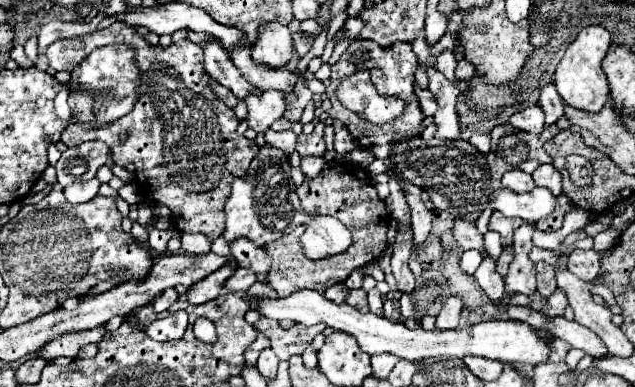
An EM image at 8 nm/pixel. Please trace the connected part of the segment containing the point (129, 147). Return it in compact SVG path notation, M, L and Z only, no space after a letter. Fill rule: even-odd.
M113 22L109 28L85 34L79 38L58 40L52 43L47 51L49 66L55 70L73 70L81 60L85 60L93 50L107 46L111 42L127 42L135 52L137 52L137 66L141 70L143 78L143 94L139 102L135 104L135 110L117 122L87 130L85 126L93 122L93 110L91 106L95 104L95 98L89 96L87 92L73 92L69 94L69 106L73 110L73 116L77 124L71 124L63 132L63 142L67 146L77 146L87 141L101 140L109 146L111 158L117 166L127 166L135 164L135 182L139 184L143 196L155 204L165 204L171 210L171 220L177 230L181 232L193 232L193 234L205 234L209 240L215 240L223 232L223 222L225 222L225 212L223 206L231 194L231 184L235 178L245 178L251 160L257 156L257 144L253 140L247 140L245 136L237 134L237 116L233 110L229 110L211 90L211 80L207 72L203 70L203 48L189 40L181 40L177 44L171 44L167 48L151 46L143 36L137 34L135 28L123 24L123 22ZM125 130L129 132L127 142L119 140L119 132Z

